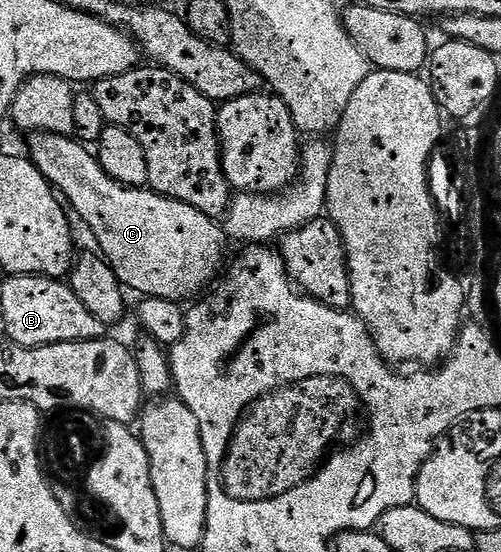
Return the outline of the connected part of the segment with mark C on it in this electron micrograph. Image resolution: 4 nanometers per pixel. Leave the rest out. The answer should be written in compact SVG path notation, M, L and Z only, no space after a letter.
M35 132L30 138L31 161L41 172L41 176L45 176L45 180L62 195L66 205L72 211L75 209L80 220L91 229L91 234L99 245L98 253L106 258L113 268L120 287L128 291L136 290L139 296L182 303L183 298L194 299L200 292L206 291L209 284L216 281L224 265L223 242L225 243L224 227L216 219L197 212L197 208L189 204L181 204L177 200L161 196L150 188L132 188L113 181L101 168L98 157L92 151L90 154L87 151L90 149L74 137Z

